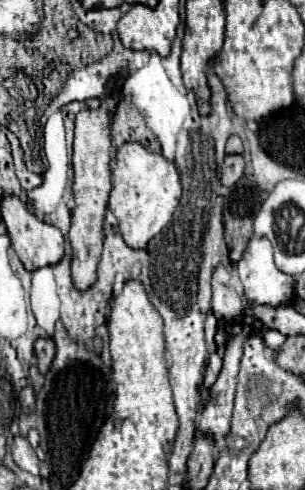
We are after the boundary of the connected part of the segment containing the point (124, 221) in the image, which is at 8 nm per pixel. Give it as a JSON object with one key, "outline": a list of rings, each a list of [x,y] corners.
{"outline":[[[124,143],[116,153],[114,187],[108,207],[118,219],[118,231],[126,245],[132,249],[144,249],[170,221],[182,195],[180,175],[174,163],[164,155],[146,149],[140,143]]]}

